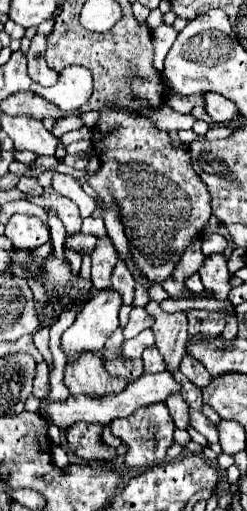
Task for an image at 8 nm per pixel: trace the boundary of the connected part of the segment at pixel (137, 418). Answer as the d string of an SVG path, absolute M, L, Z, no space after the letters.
M162 402L134 410L130 416L118 418L116 422L112 422L110 428L112 428L114 436L118 436L124 444L128 444L128 452L124 456L124 462L130 468L144 468L144 466L152 466L156 462L164 462L166 450L174 442L174 436L172 436L174 434L174 422L168 414L168 408Z

